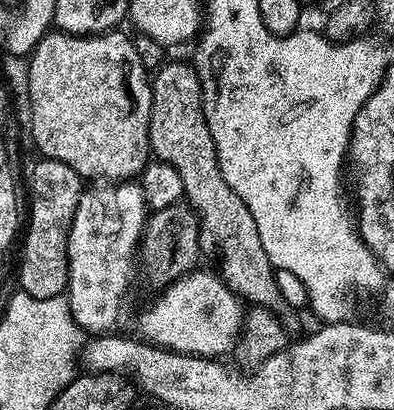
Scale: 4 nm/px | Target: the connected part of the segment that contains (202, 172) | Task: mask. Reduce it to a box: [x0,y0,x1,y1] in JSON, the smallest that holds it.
[149,62,294,327]

